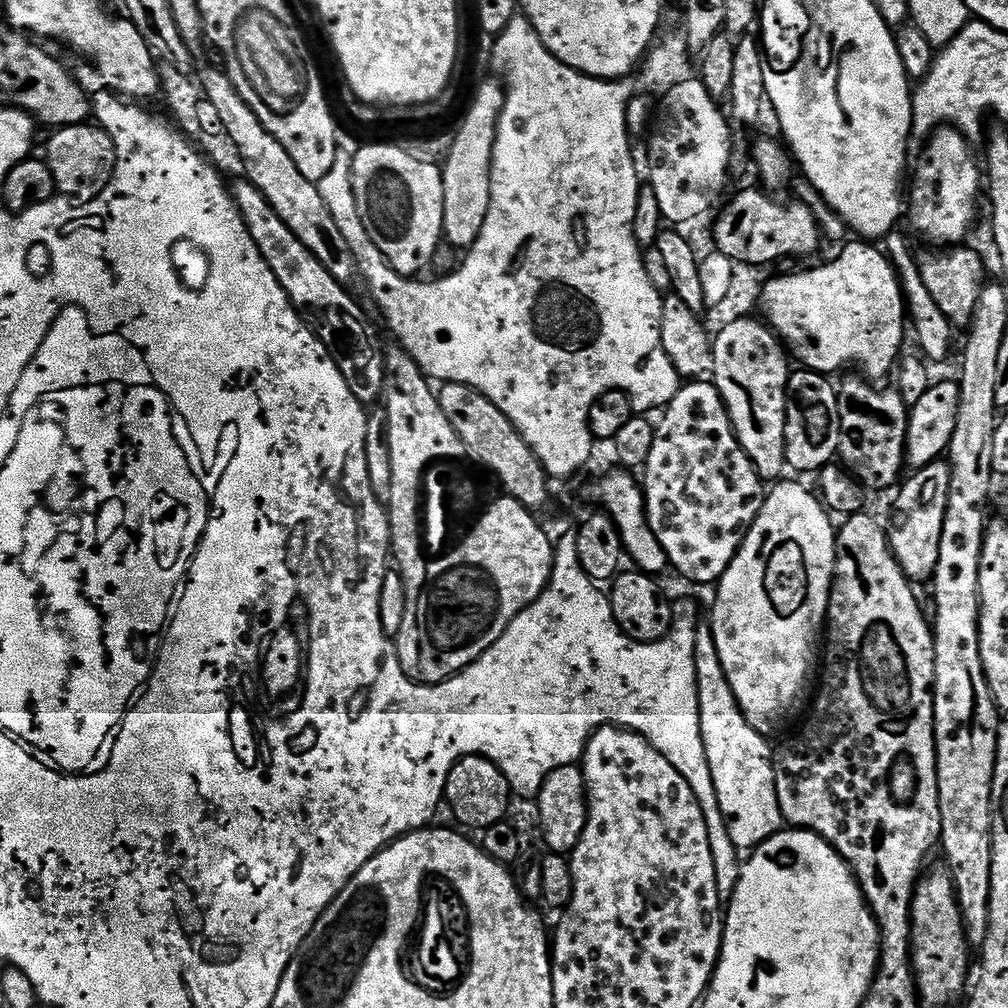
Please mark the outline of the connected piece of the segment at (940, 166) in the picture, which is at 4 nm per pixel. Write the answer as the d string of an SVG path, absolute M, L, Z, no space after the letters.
M945 126L932 133L924 148L924 161L916 172L916 181L912 184L912 209L907 209L906 216L912 219L912 228L921 232L936 246L960 246L965 243L968 231L976 220L976 203L982 200L982 168L976 165L972 157L969 141L962 133L951 126Z

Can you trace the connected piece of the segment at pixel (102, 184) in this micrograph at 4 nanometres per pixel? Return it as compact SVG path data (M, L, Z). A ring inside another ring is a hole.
M85 122L69 128L57 128L51 135L46 163L56 183L57 193L73 202L99 200L116 172L116 142L110 133Z

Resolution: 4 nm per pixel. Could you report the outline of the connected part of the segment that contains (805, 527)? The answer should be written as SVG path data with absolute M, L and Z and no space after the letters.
M780 482L776 488L767 493L762 510L758 518L752 524L747 536L744 537L744 545L738 550L738 554L730 562L730 566L722 574L715 589L716 601L712 604L712 621L710 627L714 646L718 650L718 658L722 662L722 670L730 682L730 690L734 690L734 698L738 702L741 712L744 713L746 722L758 730L765 738L773 738L779 732L784 732L804 712L804 703L808 700L808 687L812 684L812 667L816 664L816 643L821 643L822 633L826 628L828 618L828 600L832 597L832 581L836 574L836 538L838 535L837 525L832 525L833 517L829 509L822 503L821 497L803 488L800 484L784 484Z

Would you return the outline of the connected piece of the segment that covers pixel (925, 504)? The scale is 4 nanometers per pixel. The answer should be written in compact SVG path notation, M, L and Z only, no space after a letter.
M947 463L927 464L925 468L913 471L908 481L903 481L899 489L900 501L897 512L892 516L892 528L888 532L888 542L892 546L900 568L909 581L931 581L936 574L938 554L942 542L942 526L948 510L948 495L952 482L952 470Z

